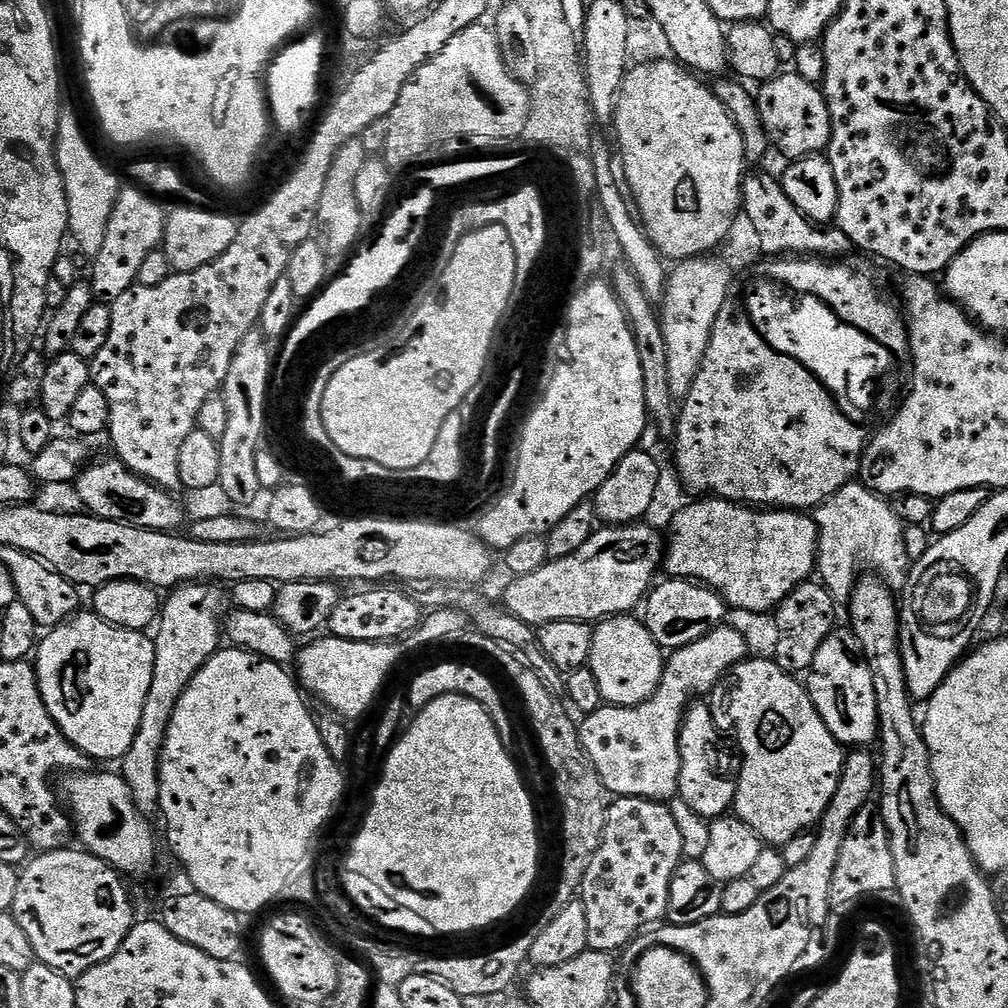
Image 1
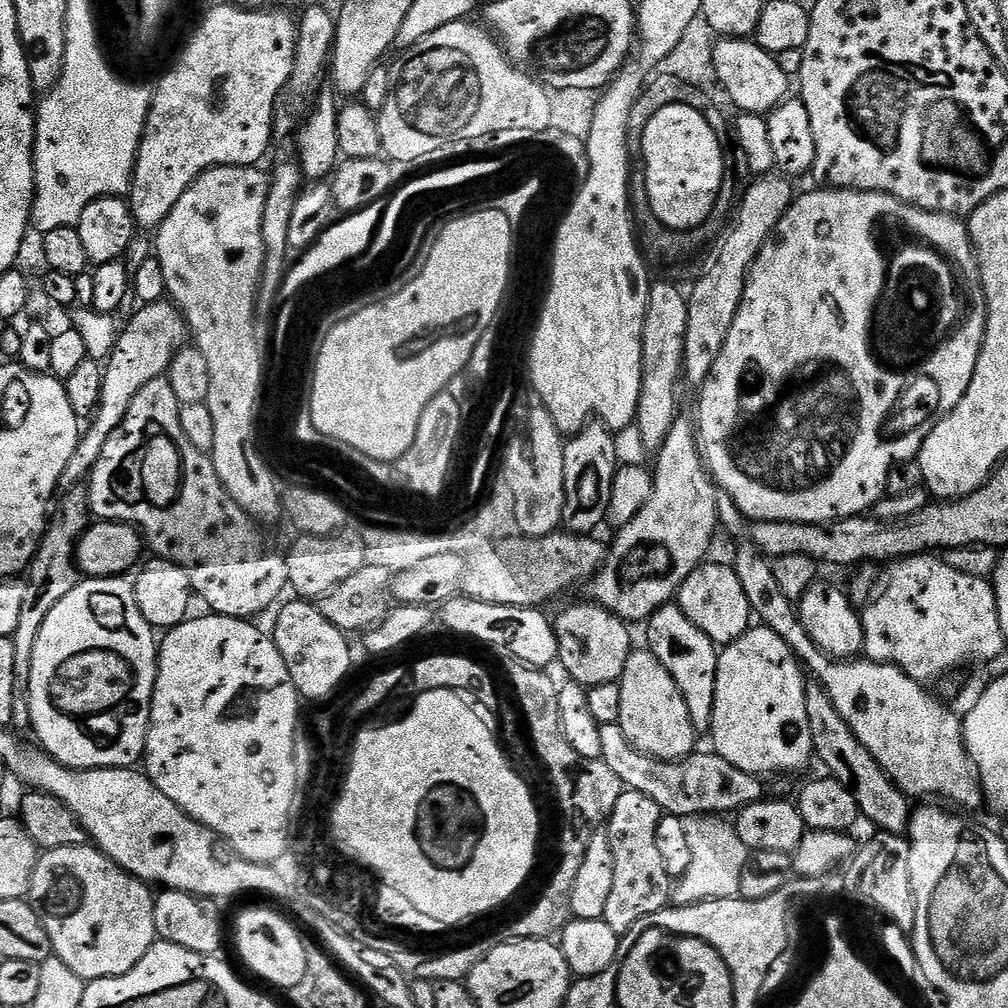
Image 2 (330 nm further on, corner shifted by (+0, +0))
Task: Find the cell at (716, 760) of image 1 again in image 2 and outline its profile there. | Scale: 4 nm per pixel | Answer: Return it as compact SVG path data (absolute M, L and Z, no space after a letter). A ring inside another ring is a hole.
M675 603L666 604L653 614L647 621L648 644L647 647L666 666L670 678L678 686L682 698L686 702L686 710L690 710L692 724L697 733L704 734L712 727L712 715L714 714L714 686L716 685L716 671L718 670L717 645L713 644L686 614Z

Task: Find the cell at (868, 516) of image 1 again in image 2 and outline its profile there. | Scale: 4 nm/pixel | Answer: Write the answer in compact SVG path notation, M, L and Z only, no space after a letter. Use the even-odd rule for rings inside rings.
M936 554L905 556L904 559L895 561L889 568L892 569L888 572L888 581L885 582L884 589L880 592L880 597L877 600L875 597L862 612L864 621L863 655L867 659L873 660L876 664L892 664L896 668L901 668L910 678L921 682L929 682L928 680L936 680L939 676L944 676L947 672L952 672L955 668L962 667L964 663L973 663L972 665L975 665L977 662L994 659L1006 651L1006 645L1004 645L1006 644L1006 637L1002 634L1002 626L998 626L998 606L994 602L994 590L985 577L983 580L983 575L954 570L954 566L950 566Z

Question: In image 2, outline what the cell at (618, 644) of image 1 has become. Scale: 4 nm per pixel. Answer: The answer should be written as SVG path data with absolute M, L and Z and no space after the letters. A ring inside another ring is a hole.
M634 650L630 658L626 658L626 670L618 681L622 690L622 714L619 724L629 742L640 752L657 756L659 760L681 760L684 756L691 756L697 747L698 733L692 724L690 710L686 710L686 702L674 678L670 678L666 666L662 666L662 662L658 662L658 658L650 650L643 651Z

